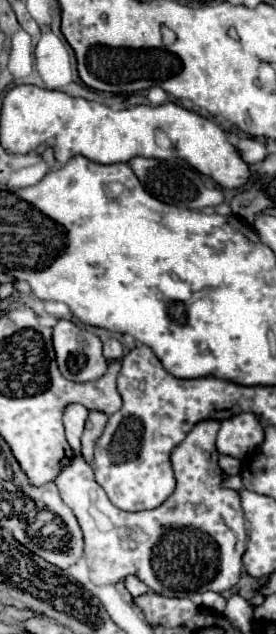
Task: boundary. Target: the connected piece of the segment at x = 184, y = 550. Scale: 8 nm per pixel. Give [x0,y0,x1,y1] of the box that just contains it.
[54,421,246,597]

